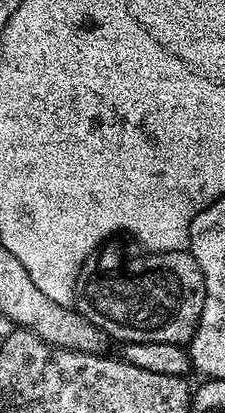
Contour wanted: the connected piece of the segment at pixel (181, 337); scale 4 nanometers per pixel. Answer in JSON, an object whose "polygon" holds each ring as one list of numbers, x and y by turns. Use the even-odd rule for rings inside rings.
{"polygon":[[189,251,142,254,139,260,130,260,115,272,94,276,85,284,86,281,76,292,77,312,86,320,92,321,109,339,111,336,114,340,126,340,127,345,148,343,189,345,194,332,198,329,206,301,206,276]]}

